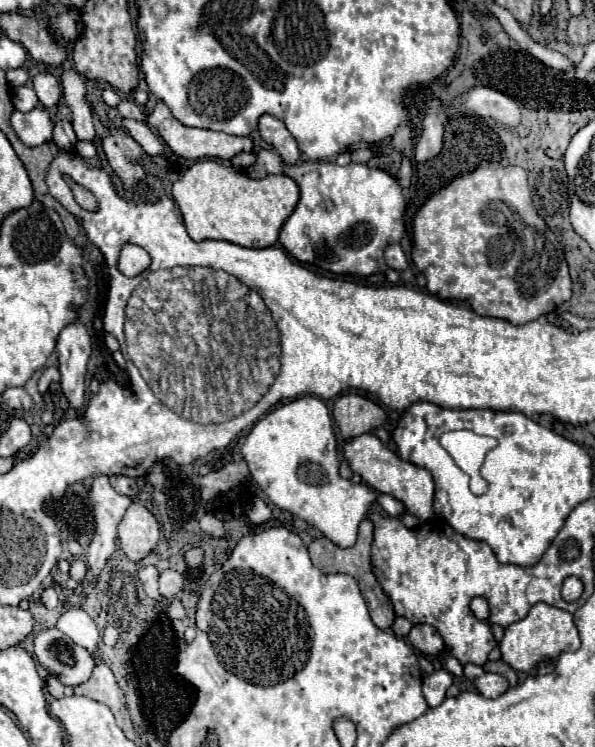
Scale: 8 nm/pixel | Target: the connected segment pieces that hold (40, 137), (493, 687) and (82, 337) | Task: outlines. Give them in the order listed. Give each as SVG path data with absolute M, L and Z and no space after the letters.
M38 105L36 109L32 109L28 113L14 111L12 127L26 145L42 145L52 139L54 121L50 117L50 111Z
M484 673L476 679L472 679L472 685L478 689L480 695L484 695L488 699L494 699L508 689L508 681L504 681L504 677L500 677L498 673Z
M80 319L66 327L58 339L62 393L80 415L86 401L86 363L91 354L91 338Z

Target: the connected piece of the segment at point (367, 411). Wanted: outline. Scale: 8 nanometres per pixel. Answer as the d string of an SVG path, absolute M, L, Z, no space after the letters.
M346 393L334 403L332 415L346 441L372 433L386 419L386 413L380 405L354 393Z

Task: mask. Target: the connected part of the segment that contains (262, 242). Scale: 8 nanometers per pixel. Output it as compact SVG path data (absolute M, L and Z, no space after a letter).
M206 159L206 161L196 161L182 175L182 179L178 179L174 183L172 197L178 203L182 217L184 217L186 231L194 241L222 239L222 241L230 241L230 243L244 245L244 247L264 249L264 247L272 247L278 241L278 233L280 233L284 221L292 215L294 207L298 205L300 189L296 185L296 181L290 179L288 175L268 175L264 179L252 179L246 173L236 171L230 165Z

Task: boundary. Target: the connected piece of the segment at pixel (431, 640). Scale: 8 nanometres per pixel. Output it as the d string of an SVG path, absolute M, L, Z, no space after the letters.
M414 625L412 631L408 633L408 639L424 655L436 657L444 651L444 641L442 641L440 633L436 629L432 629L432 625Z

